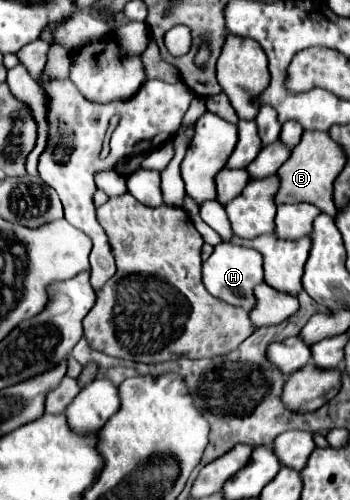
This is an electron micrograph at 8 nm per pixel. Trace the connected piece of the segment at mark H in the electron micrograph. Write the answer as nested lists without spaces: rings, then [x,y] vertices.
[[[218,243],[214,247],[214,253],[202,265],[202,281],[204,281],[204,287],[208,289],[208,293],[228,301],[230,305],[242,307],[246,311],[250,311],[250,307],[254,303],[252,289],[258,283],[264,281],[262,277],[264,275],[262,275],[262,257],[260,257],[260,253],[254,251],[254,249],[236,247],[236,245],[230,245],[230,243]]]

